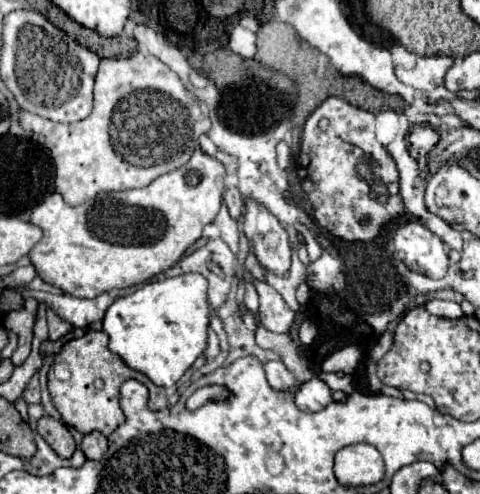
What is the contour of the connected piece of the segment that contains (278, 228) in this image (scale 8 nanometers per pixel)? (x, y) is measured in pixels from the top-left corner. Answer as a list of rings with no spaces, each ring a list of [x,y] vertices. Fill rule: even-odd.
[[[246,200],[242,226],[260,266],[284,276],[290,268],[290,244],[288,232],[278,222],[278,218],[270,214],[262,204]]]

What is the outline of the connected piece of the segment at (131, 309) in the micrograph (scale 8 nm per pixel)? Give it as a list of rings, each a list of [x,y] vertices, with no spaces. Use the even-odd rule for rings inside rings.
[[[202,274],[148,282],[130,296],[118,298],[104,314],[102,332],[110,338],[110,350],[132,370],[146,374],[156,386],[174,386],[206,348],[210,306]]]

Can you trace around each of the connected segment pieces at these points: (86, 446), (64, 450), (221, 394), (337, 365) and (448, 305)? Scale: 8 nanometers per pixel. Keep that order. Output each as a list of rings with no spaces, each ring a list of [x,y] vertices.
[[[90,432],[90,434],[84,436],[84,440],[80,444],[80,450],[84,452],[84,456],[88,460],[100,460],[104,456],[104,452],[108,450],[108,440],[100,432]]]
[[[44,416],[44,418],[38,420],[36,430],[62,458],[70,458],[74,454],[76,442],[74,442],[72,434],[68,432],[68,428],[62,422],[58,422],[58,420],[50,418],[50,416]]]
[[[204,386],[198,388],[186,402],[188,410],[198,410],[208,402],[224,402],[230,398],[230,390],[226,386]]]
[[[346,346],[344,350],[338,350],[332,356],[328,356],[322,364],[322,370],[352,374],[356,366],[362,362],[362,358],[364,358],[364,350],[360,346]]]
[[[430,300],[426,304],[426,310],[440,318],[462,318],[464,316],[456,302],[446,302],[446,300]]]

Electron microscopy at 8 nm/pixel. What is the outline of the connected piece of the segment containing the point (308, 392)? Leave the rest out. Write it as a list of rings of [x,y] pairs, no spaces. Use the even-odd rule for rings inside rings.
[[[312,378],[304,382],[304,386],[294,396],[294,400],[296,406],[300,406],[300,410],[304,412],[318,412],[332,402],[332,390],[318,378]]]

